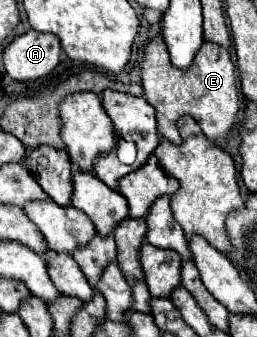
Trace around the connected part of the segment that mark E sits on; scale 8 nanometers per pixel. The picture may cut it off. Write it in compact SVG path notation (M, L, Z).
M156 36L148 46L146 46L146 60L142 62L142 88L146 100L156 108L156 118L158 118L158 132L172 144L180 146L182 136L178 132L178 118L182 116L192 116L198 126L202 128L204 136L216 144L222 144L228 140L228 132L236 130L240 122L240 104L238 104L238 88L236 88L236 72L234 64L230 60L230 54L226 48L220 48L216 44L206 42L192 68L188 72L180 72L178 68L172 68L170 56L166 52L164 40Z

